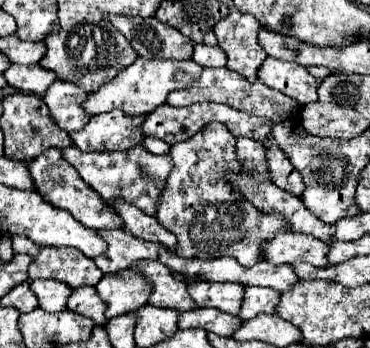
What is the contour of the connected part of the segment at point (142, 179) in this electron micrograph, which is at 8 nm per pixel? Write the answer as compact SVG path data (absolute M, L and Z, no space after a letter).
M75 146L61 150L63 158L71 162L71 166L79 172L87 186L91 186L99 196L109 202L113 198L125 198L129 204L141 208L143 212L155 216L155 198L159 198L159 190L163 190L163 182L171 170L171 158L155 156L147 152L143 146L135 146L129 152L89 152L83 154L75 150Z

